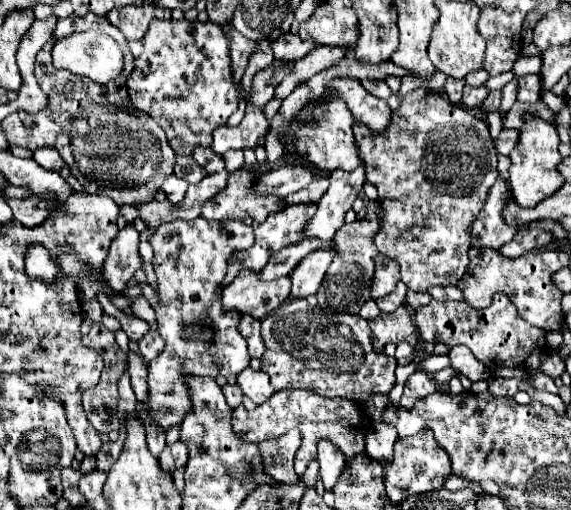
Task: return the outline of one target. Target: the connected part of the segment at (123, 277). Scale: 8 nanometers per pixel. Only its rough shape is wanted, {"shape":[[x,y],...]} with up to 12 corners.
{"shape":[[133,222],[111,242],[103,272],[125,290],[143,262]]}

